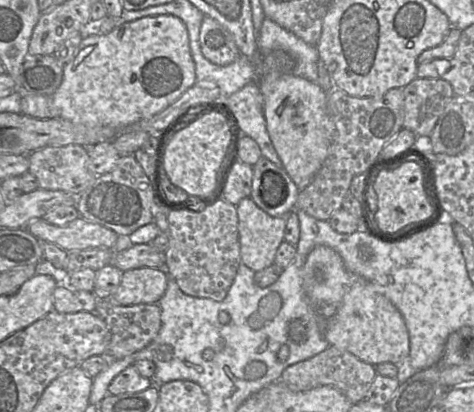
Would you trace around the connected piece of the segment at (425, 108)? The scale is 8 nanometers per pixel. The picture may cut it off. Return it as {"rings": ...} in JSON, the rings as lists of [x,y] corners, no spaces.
{"rings":[[[416,77],[403,88],[403,91],[403,128],[411,130],[417,137],[429,137],[447,103],[454,96],[452,85],[441,78]]]}

